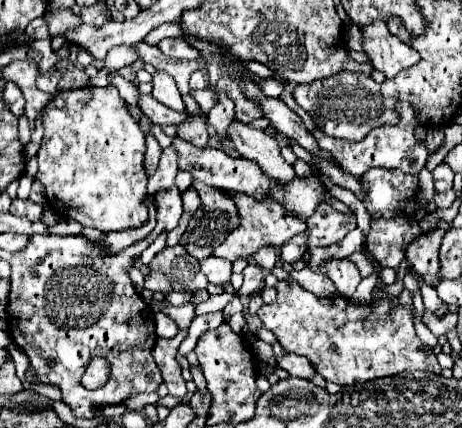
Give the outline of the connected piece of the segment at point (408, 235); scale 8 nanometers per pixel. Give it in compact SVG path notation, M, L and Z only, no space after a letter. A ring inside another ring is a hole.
M395 214L395 218L380 218L371 221L367 234L367 252L381 264L389 268L399 268L405 260L405 250L415 238L423 234L415 220L405 214Z

